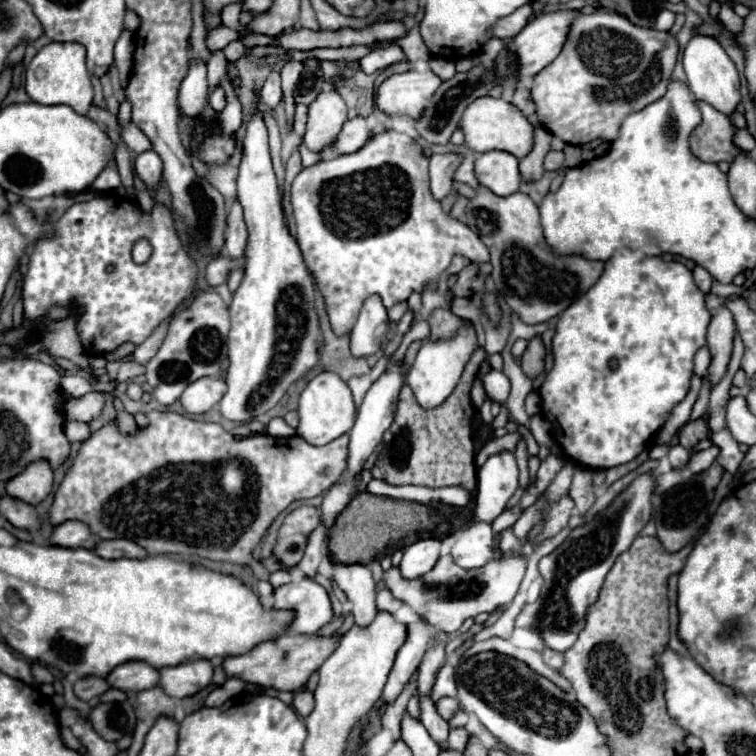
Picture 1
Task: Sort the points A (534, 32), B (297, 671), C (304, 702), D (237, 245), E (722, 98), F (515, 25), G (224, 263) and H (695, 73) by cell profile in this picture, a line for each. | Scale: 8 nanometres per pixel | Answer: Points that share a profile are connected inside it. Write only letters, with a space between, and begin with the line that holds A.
A
B
C
D
E H
F
G

